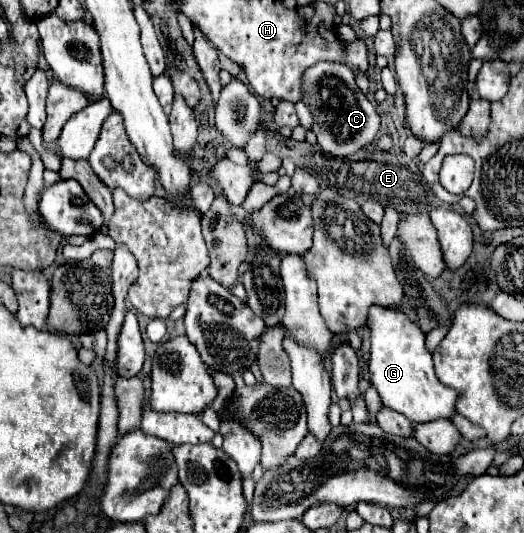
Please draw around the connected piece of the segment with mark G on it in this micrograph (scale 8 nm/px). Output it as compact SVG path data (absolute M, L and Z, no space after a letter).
M371 308L367 328L371 336L371 384L383 404L395 412L401 412L415 424L451 418L455 414L457 392L437 380L431 354L425 348L423 330L411 322L405 312L391 308Z

